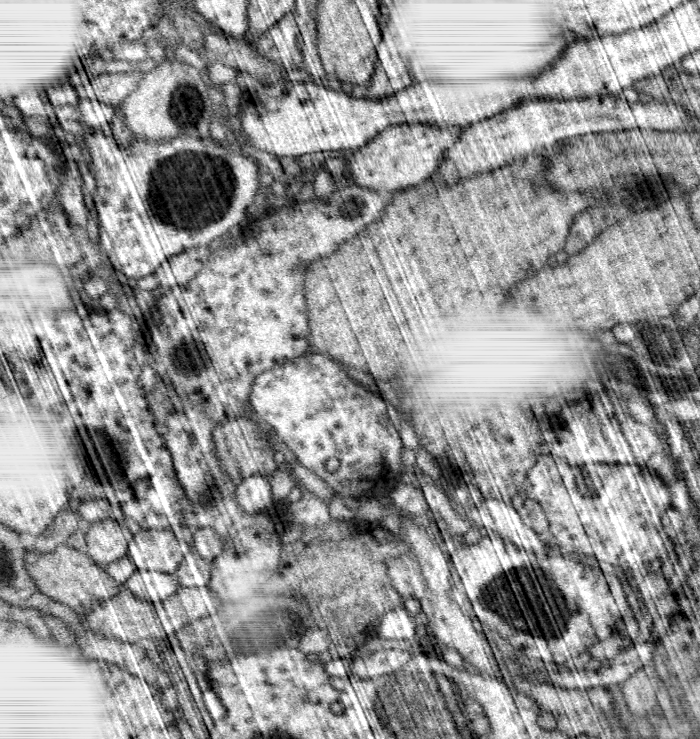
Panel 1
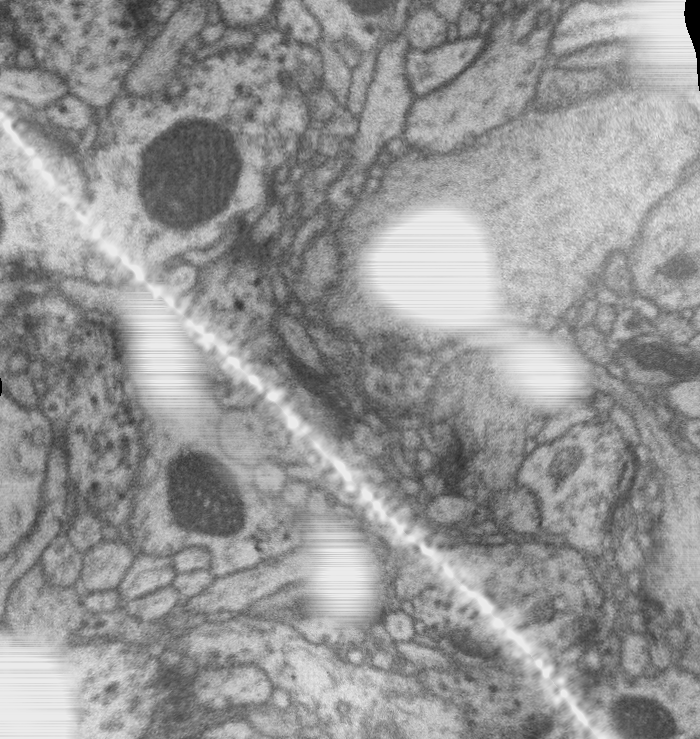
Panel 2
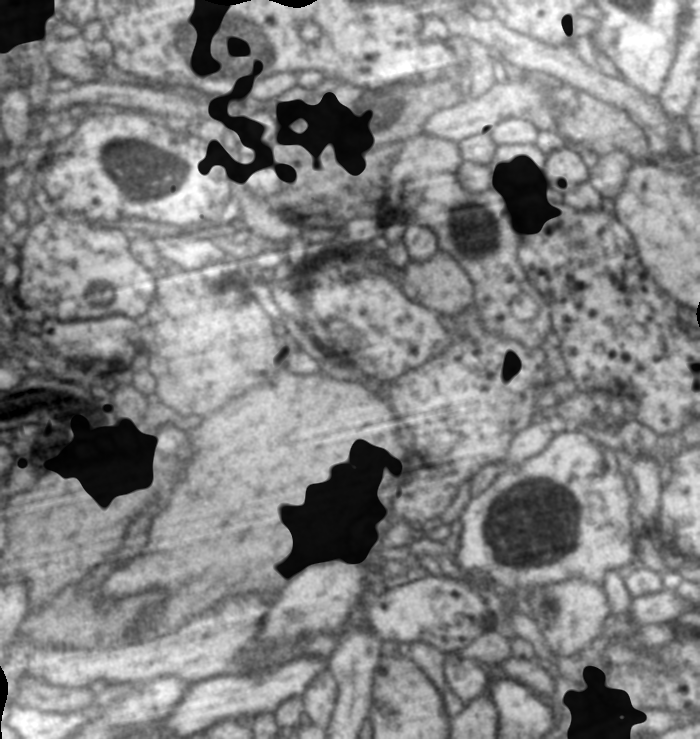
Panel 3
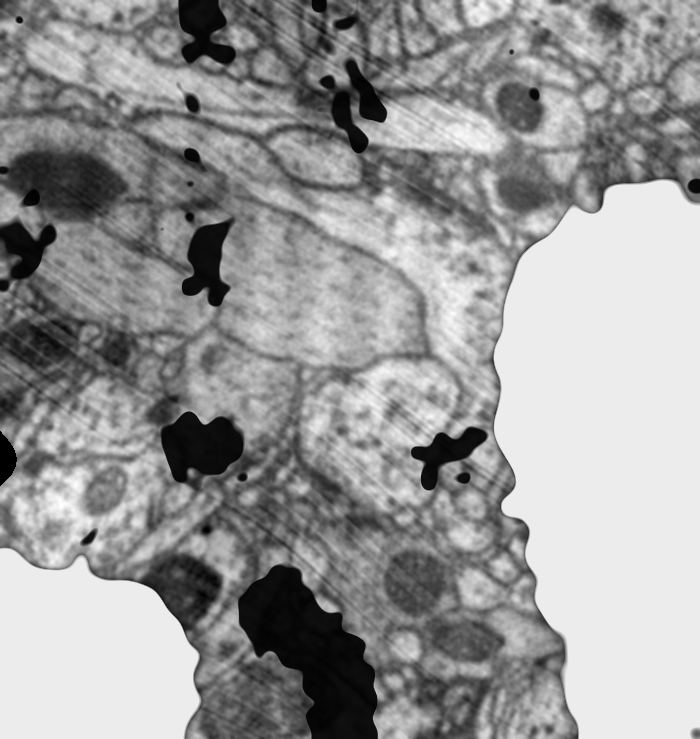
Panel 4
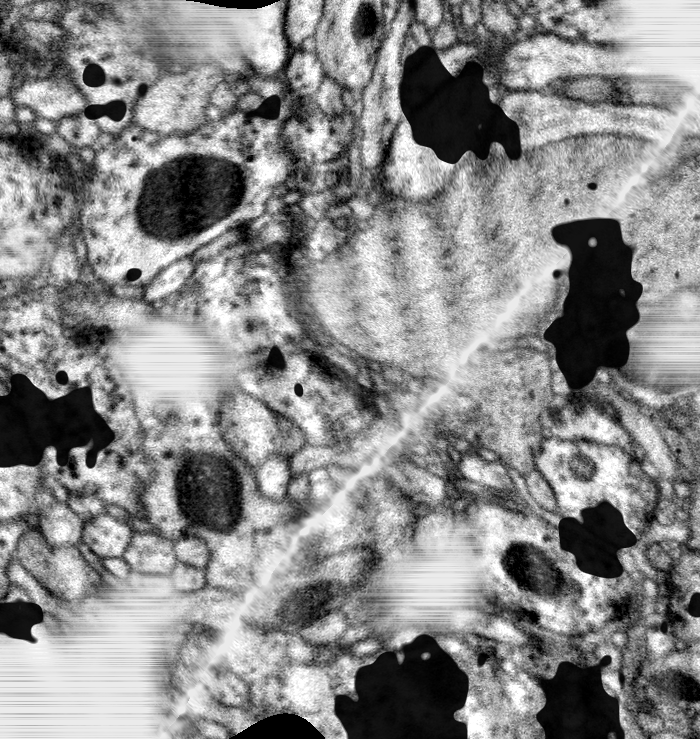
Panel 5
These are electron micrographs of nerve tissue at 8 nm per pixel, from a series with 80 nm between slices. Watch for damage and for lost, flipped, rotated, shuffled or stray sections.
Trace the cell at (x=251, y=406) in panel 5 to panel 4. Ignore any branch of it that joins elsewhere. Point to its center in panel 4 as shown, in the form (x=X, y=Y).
(x=475, y=460)

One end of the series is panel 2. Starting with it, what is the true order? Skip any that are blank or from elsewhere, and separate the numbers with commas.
2, 5, 3, 1, 4

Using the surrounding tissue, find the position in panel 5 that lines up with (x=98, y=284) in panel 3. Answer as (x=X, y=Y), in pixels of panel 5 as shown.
(x=582, y=479)

